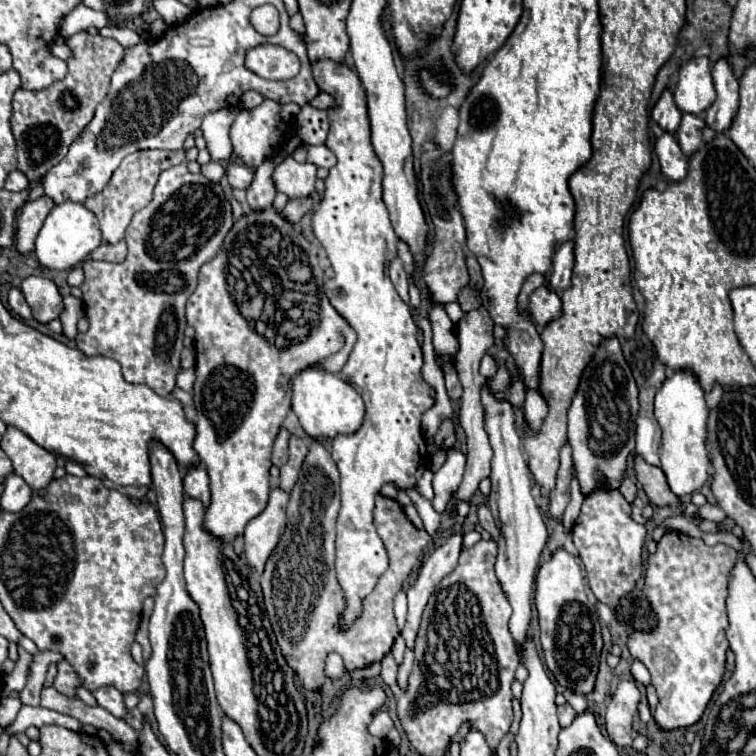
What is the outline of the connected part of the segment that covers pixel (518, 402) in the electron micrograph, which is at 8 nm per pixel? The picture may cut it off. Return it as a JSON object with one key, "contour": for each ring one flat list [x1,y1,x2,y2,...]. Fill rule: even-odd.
{"contour":[[520,380,512,382,512,386,510,386,510,394,508,394,508,400,510,400,514,406,522,406,522,402,524,402,524,386,522,386]]}

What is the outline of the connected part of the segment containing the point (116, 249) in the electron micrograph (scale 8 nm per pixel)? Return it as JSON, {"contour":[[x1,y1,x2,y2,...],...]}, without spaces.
{"contour":[[116,242,116,244,100,244,92,254,94,260,104,260,104,262,122,262,126,258,126,242]]}

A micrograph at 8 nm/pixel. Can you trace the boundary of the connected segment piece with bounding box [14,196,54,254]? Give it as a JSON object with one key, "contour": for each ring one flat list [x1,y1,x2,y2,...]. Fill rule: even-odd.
{"contour":[[40,196,34,202,26,202,16,218,16,250,20,254,28,254,34,250,34,240,38,230,42,228,42,222,54,208,54,202,50,198]]}

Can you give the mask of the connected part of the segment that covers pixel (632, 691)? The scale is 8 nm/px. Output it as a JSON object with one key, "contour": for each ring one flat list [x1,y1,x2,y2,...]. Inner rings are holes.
{"contour":[[620,680,608,710,606,710,606,730,608,738,618,746,630,746,632,738,632,716,636,714,640,702,640,690,634,680]]}

